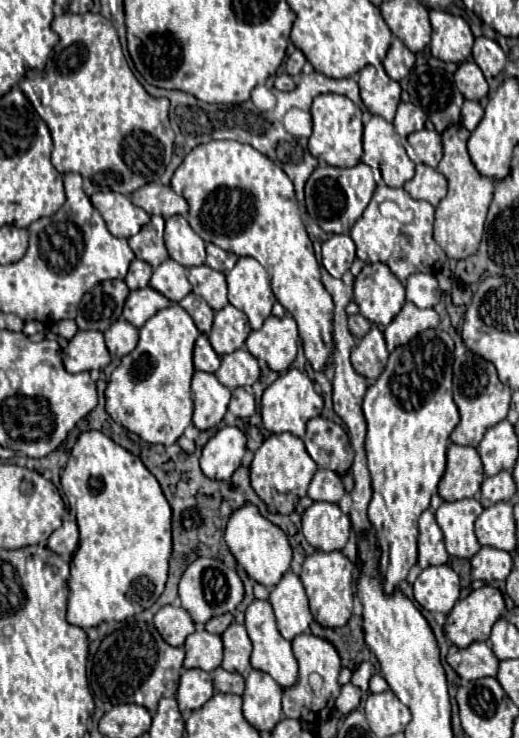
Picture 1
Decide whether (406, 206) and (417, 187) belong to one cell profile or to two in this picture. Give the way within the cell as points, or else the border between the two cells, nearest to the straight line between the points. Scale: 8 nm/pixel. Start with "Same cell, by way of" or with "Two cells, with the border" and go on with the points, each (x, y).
Two cells, with the border (403, 188), (414, 199), (427, 201), (428, 203), (430, 203), (430, 205), (433, 205), (435, 208)

